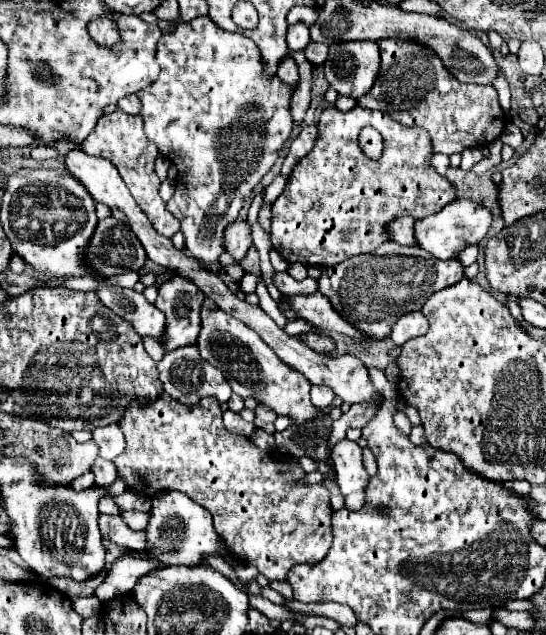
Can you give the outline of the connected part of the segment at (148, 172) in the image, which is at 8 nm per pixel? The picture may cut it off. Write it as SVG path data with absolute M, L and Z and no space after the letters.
M116 109L112 115L102 115L98 119L96 129L84 139L82 151L88 155L94 155L94 157L104 157L116 165L116 169L118 169L122 181L126 183L126 187L130 189L134 201L146 213L146 217L150 217L150 223L154 225L154 229L158 229L158 233L162 233L162 235L176 233L180 229L176 217L170 211L166 211L166 203L158 195L160 179L156 177L156 171L154 171L154 161L158 157L158 149L146 137L140 115L128 115L128 113L122 113L120 109Z

